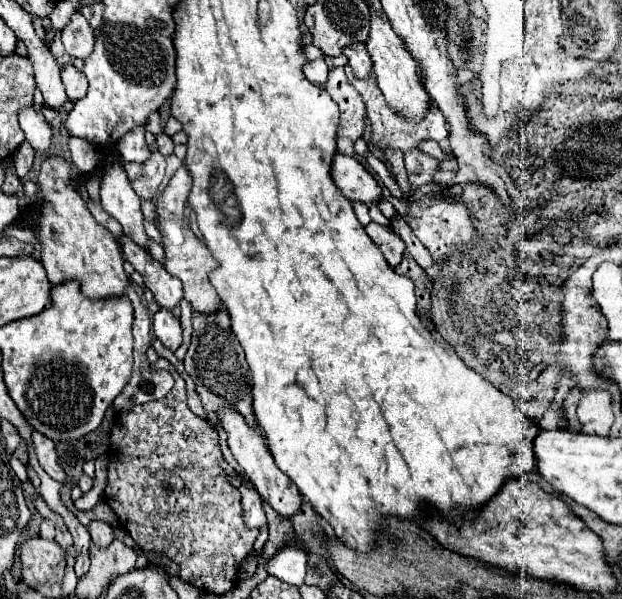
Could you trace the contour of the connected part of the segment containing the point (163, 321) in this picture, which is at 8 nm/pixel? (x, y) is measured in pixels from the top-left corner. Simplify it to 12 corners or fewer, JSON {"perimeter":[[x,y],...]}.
{"perimeter":[[169,311],[153,315],[153,333],[169,351],[181,347],[181,325]]}

